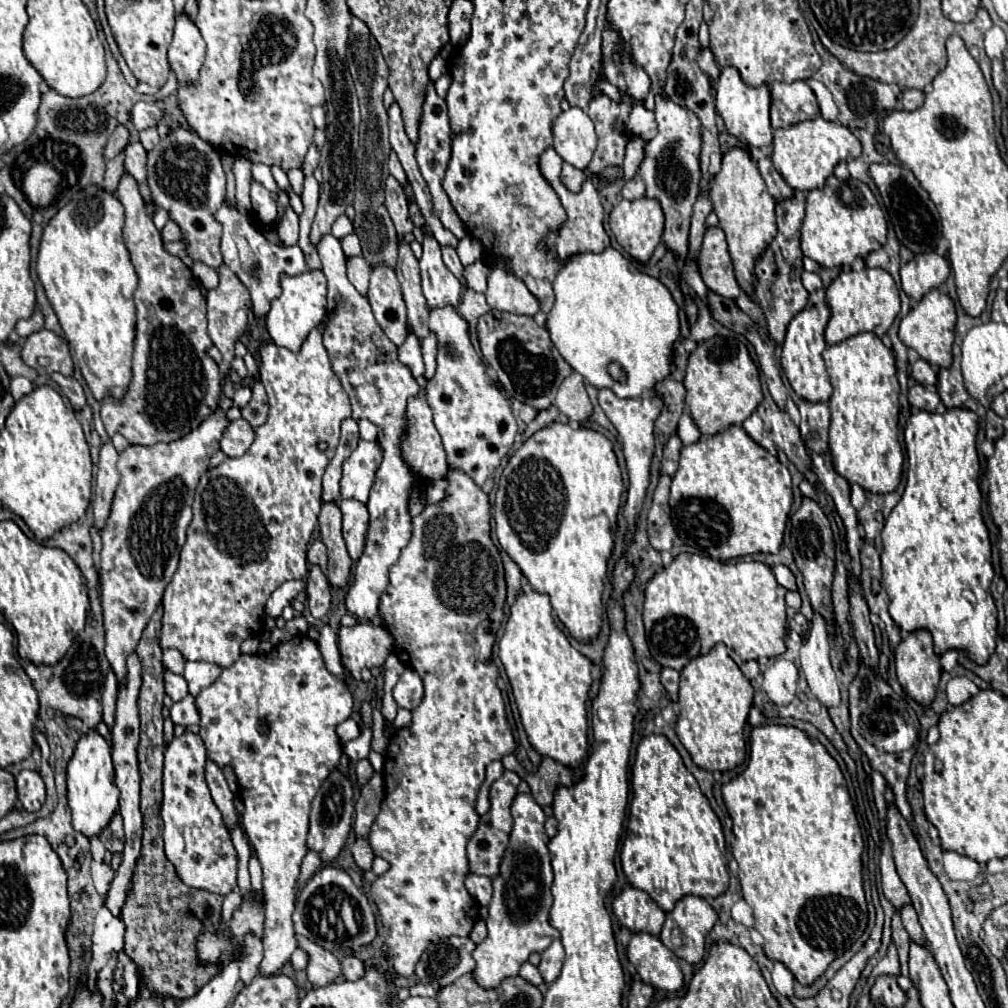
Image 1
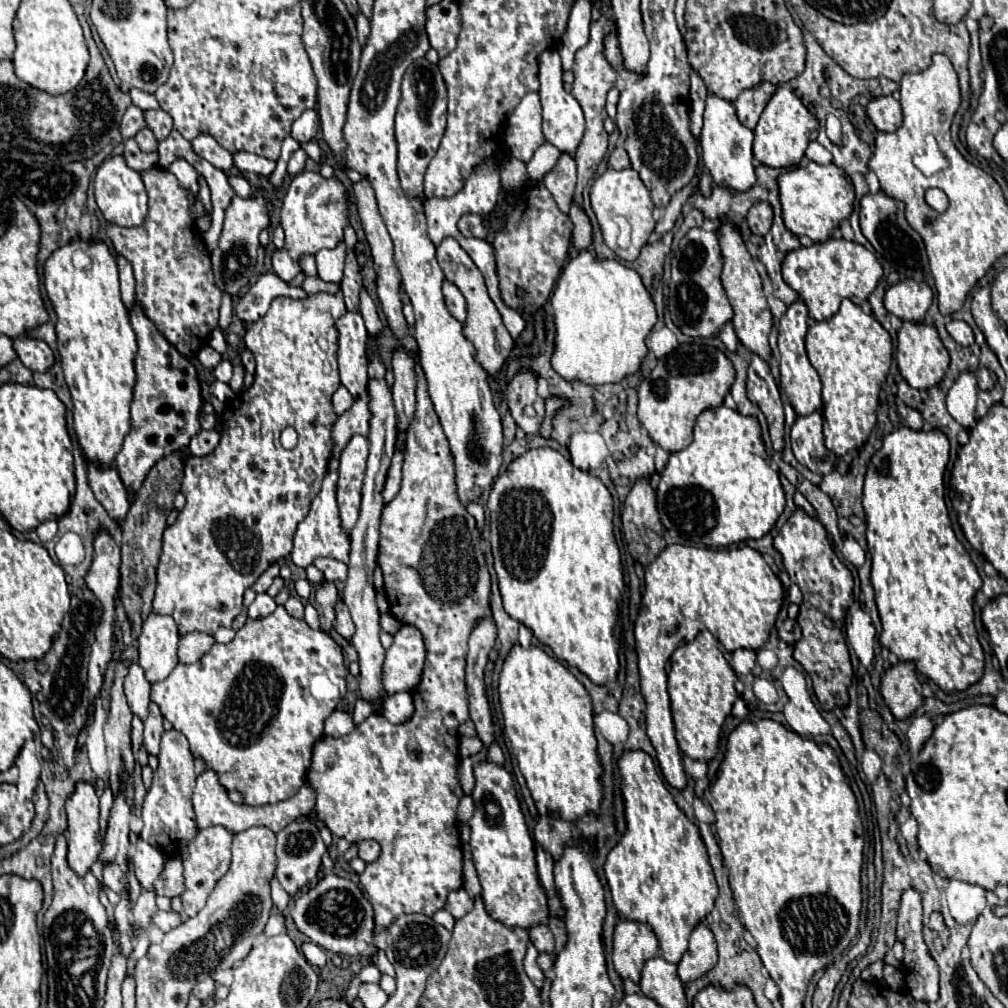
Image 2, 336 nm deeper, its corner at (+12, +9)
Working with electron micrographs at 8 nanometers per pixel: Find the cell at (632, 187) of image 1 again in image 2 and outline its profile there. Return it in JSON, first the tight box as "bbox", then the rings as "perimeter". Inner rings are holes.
{"bbox":[609,148,631,170],"perimeter":[[[615,148],[611,152],[611,156],[609,156],[609,168],[613,168],[613,170],[625,170],[629,166],[631,164],[629,164],[629,156],[625,154],[625,150],[623,148]]]}

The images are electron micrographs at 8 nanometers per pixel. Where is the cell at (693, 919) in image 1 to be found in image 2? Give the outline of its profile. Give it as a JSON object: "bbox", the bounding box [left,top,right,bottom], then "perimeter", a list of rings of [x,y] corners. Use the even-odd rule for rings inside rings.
{"bbox":[677,920,717,982],"perimeter":[[[701,920],[691,936],[689,936],[689,948],[683,954],[683,958],[677,964],[677,972],[679,978],[683,982],[691,982],[699,976],[703,976],[707,970],[711,970],[717,962],[717,944],[715,944],[715,936],[709,930],[707,922]]]}

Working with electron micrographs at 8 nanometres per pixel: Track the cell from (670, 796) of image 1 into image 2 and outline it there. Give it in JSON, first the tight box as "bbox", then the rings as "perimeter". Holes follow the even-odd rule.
{"bbox":[605,750,717,964],"perimeter":[[[625,750],[617,760],[621,776],[623,812],[625,812],[625,832],[619,842],[611,848],[605,862],[605,878],[613,896],[613,904],[623,918],[645,922],[653,928],[663,950],[663,958],[677,964],[681,954],[687,950],[687,938],[697,922],[701,922],[711,910],[717,898],[717,882],[713,868],[709,864],[707,848],[701,840],[699,828],[691,822],[685,812],[677,806],[673,794],[661,780],[653,758],[643,750]]]}

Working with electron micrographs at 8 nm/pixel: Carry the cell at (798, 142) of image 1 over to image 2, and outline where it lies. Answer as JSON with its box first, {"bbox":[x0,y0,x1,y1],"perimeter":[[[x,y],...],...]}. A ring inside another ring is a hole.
{"bbox":[753,86,819,168],"perimeter":[[[779,86],[777,94],[773,94],[773,98],[765,106],[765,110],[753,130],[753,134],[755,134],[753,154],[761,164],[767,164],[771,168],[797,166],[805,156],[813,130],[819,130],[817,116],[805,108],[805,104],[795,96],[793,88]]]}

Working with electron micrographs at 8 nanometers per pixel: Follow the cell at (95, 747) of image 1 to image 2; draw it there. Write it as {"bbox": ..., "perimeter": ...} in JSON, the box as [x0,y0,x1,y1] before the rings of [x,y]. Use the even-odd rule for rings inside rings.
{"bbox":[65,782,101,874],"perimeter":[[[77,782],[65,802],[67,810],[67,862],[77,874],[85,874],[101,852],[99,796],[91,782]]]}

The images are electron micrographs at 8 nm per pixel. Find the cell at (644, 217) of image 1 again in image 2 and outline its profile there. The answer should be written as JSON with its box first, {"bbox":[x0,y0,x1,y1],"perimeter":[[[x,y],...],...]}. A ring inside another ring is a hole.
{"bbox":[591,168,655,262],"perimeter":[[[633,168],[625,170],[607,170],[603,176],[599,176],[591,186],[591,208],[597,216],[597,222],[601,226],[605,244],[619,254],[621,260],[633,262],[637,260],[641,248],[647,244],[649,234],[655,228],[653,220],[653,200],[645,184],[641,182],[639,174]]]}

